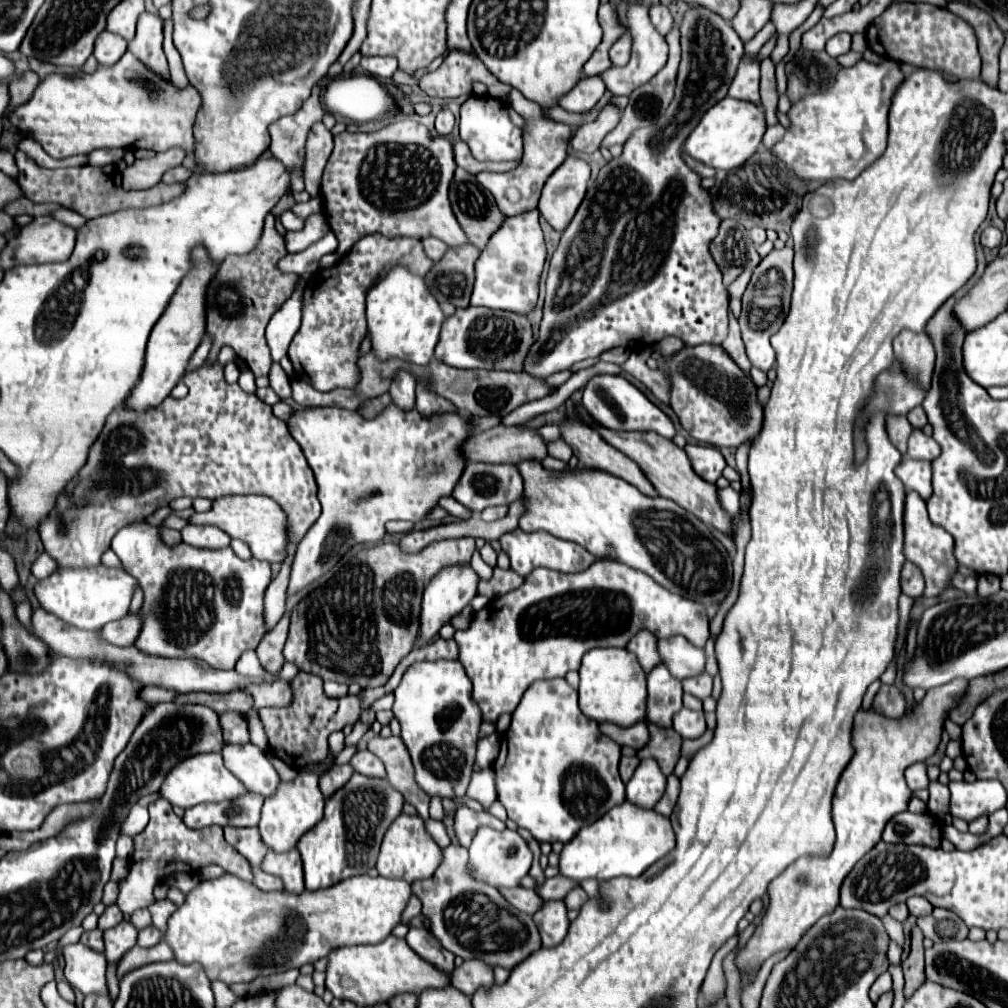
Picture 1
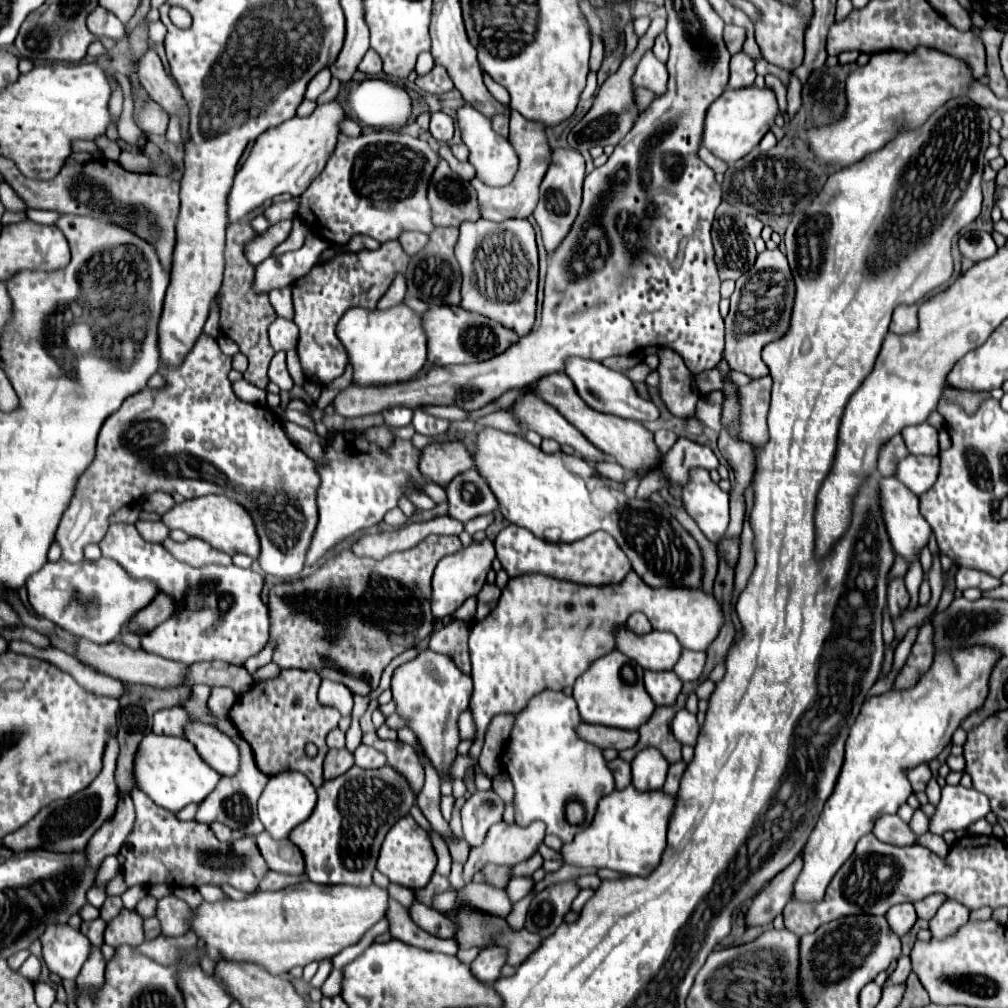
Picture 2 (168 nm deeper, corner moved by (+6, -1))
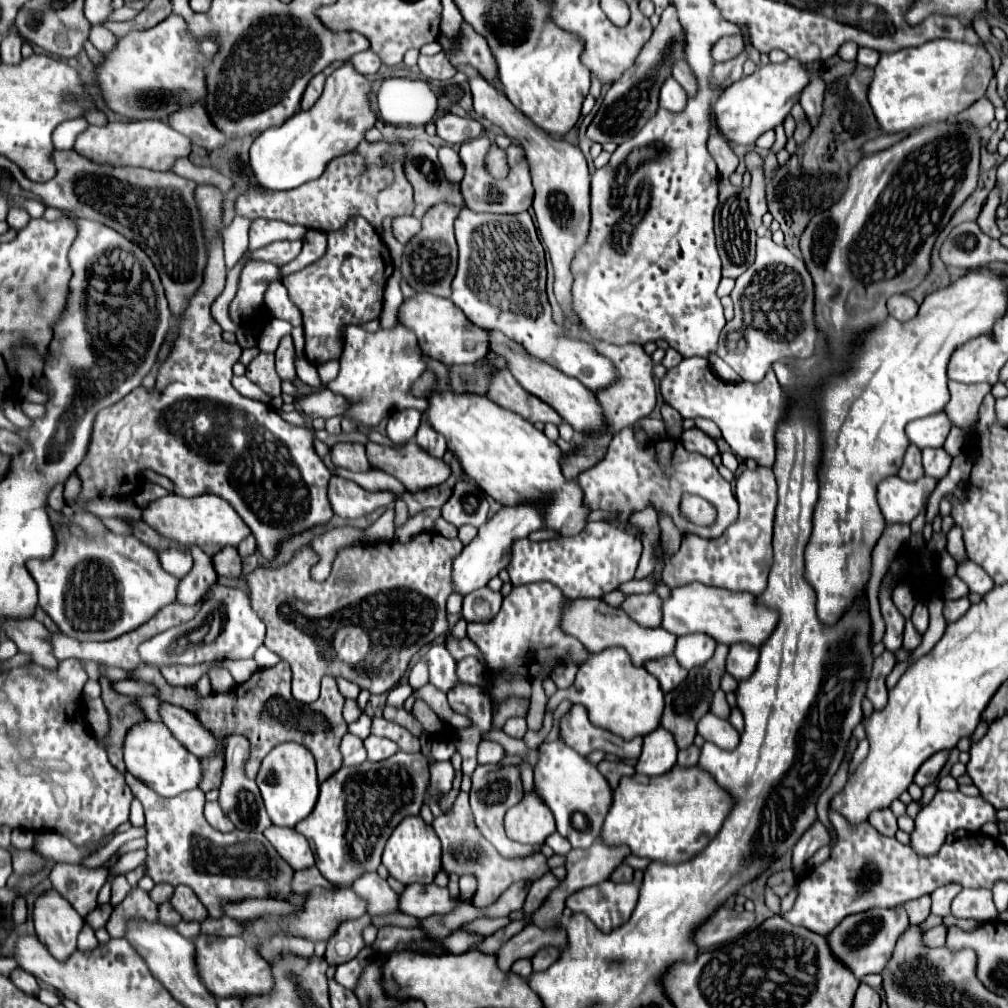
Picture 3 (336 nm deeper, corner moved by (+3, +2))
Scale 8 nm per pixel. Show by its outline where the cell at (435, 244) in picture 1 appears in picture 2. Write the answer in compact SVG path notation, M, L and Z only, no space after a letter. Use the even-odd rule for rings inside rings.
M402 232L400 244L408 256L416 256L416 252L424 250L424 244L428 244L428 236L422 232Z

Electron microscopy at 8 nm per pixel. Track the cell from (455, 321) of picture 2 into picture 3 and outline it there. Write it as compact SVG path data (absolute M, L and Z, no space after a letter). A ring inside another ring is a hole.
M415 293L411 299L405 299L403 305L399 307L397 321L401 325L407 325L415 333L419 347L427 357L437 359L445 365L475 363L489 353L487 333L471 325L467 317L459 313L459 309L449 299L435 297L433 293Z

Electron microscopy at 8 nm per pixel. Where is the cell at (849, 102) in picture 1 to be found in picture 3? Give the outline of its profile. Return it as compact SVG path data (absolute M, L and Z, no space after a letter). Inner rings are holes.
M927 41L915 49L881 53L875 77L869 85L869 103L885 133L909 131L923 125L947 121L981 99L993 79L993 61L985 45L967 45L961 41Z

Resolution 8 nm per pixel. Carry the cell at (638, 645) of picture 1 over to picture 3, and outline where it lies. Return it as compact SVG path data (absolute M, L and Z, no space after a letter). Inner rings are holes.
M655 593L627 595L623 599L621 609L643 627L659 627L661 625L661 599Z

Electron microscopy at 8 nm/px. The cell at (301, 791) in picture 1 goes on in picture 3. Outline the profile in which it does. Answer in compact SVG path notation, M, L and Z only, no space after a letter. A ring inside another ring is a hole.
M295 743L277 745L271 753L267 753L267 757L263 757L255 781L257 787L261 789L273 825L295 827L301 819L305 819L313 811L317 803L319 781L315 771L315 759L311 757L309 749L303 749L303 745L295 745Z

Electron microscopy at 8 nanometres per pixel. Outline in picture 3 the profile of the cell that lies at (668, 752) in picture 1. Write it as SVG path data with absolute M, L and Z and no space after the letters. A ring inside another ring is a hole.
M717 647L715 655L711 657L711 661L707 661L707 665L701 665L699 669L691 669L687 679L683 681L683 685L679 685L677 689L673 689L671 693L665 695L665 713L661 719L661 727L665 727L667 731L671 731L675 735L679 749L687 749L693 743L695 733L697 733L697 723L711 707L711 699L713 699L715 691L719 689L719 681L725 673L727 651L729 651L727 647Z

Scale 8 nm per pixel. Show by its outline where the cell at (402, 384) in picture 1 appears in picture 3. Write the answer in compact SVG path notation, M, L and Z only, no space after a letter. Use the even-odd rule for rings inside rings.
M403 409L389 415L387 421L387 437L395 447L405 445L409 439L415 437L417 427L421 423L421 413L415 409Z

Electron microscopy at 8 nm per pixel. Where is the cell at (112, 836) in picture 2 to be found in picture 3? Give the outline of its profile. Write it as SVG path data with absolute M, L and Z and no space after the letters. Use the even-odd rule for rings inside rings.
M57 863L51 869L49 879L53 887L63 893L63 897L77 909L77 913L81 917L87 917L87 913L91 913L97 905L99 889L107 881L107 869L87 869L81 865Z

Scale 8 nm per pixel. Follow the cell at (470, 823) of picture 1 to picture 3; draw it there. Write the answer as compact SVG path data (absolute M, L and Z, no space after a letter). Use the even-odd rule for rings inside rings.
M477 765L477 769L471 775L473 779L473 789L471 789L471 809L475 815L475 823L481 829L481 833L497 847L497 851L503 857L515 859L515 857L529 857L531 853L541 853L543 845L519 845L511 841L505 835L503 829L503 817L507 809L517 805L523 799L523 781L521 781L521 771L517 765Z

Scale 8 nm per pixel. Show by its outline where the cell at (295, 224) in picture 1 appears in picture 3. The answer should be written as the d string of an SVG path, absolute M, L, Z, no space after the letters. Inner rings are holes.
M235 217L233 223L223 229L227 269L231 269L241 259L243 251L247 251L247 245L249 245L249 239L247 239L249 225L251 225L251 219L247 219L247 217Z

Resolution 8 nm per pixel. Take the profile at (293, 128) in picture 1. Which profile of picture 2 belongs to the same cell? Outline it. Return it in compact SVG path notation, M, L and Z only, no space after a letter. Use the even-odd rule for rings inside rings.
M324 68L324 70L320 70L320 72L310 80L304 98L306 98L306 100L316 100L328 86L330 86L330 70Z

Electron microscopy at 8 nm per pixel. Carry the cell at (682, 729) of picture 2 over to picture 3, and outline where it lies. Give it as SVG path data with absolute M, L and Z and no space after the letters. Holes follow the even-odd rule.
M707 713L697 723L697 731L699 731L699 735L705 737L705 741L711 741L721 749L731 751L731 749L735 749L739 745L739 733L735 731L735 727L729 721L719 719L713 713Z

